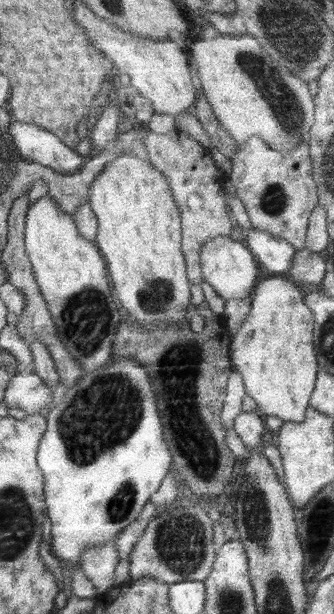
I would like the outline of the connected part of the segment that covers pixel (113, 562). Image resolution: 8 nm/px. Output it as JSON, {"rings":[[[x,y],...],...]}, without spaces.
{"rings":[[[118,539],[103,543],[97,548],[91,548],[82,556],[82,572],[93,581],[93,586],[98,588],[99,596],[109,593],[115,585],[119,564],[122,564],[119,553]]]}

